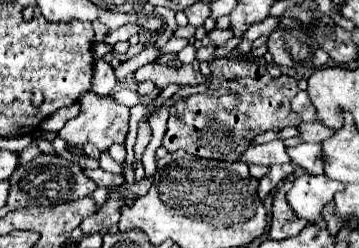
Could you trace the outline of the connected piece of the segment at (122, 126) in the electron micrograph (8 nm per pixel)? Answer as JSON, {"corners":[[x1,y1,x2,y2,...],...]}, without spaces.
{"corners":[[92,91,84,93,84,97,80,97,80,113,78,117,70,119,64,129,58,131,58,137,62,137,68,145,86,145,92,143,100,153,108,151,110,145,114,143,126,143,126,133,128,133,128,119,130,119,130,109,116,103,110,95,96,95]]}

